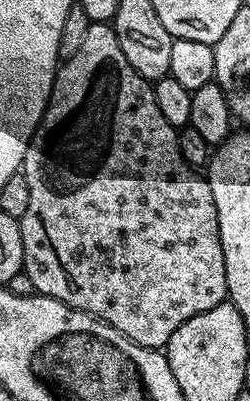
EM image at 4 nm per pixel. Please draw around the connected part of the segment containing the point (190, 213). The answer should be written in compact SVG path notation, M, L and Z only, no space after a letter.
M90 22L87 37L76 50L75 56L60 63L57 77L53 80L53 90L49 93L49 103L45 105L45 114L37 125L37 131L33 133L23 163L23 173L27 176L27 185L31 187L31 204L27 204L27 212L23 212L19 219L25 253L23 273L31 280L34 291L87 312L91 317L111 324L135 344L152 350L161 350L171 340L179 324L187 324L191 316L199 316L199 312L215 308L226 301L229 293L215 196L211 196L208 177L201 175L200 178L197 175L200 173L183 160L177 135L175 127L167 124L163 112L159 112L152 85L139 76L131 64L127 64L127 56L123 56L123 48L119 48L119 40L112 25L107 22Z

